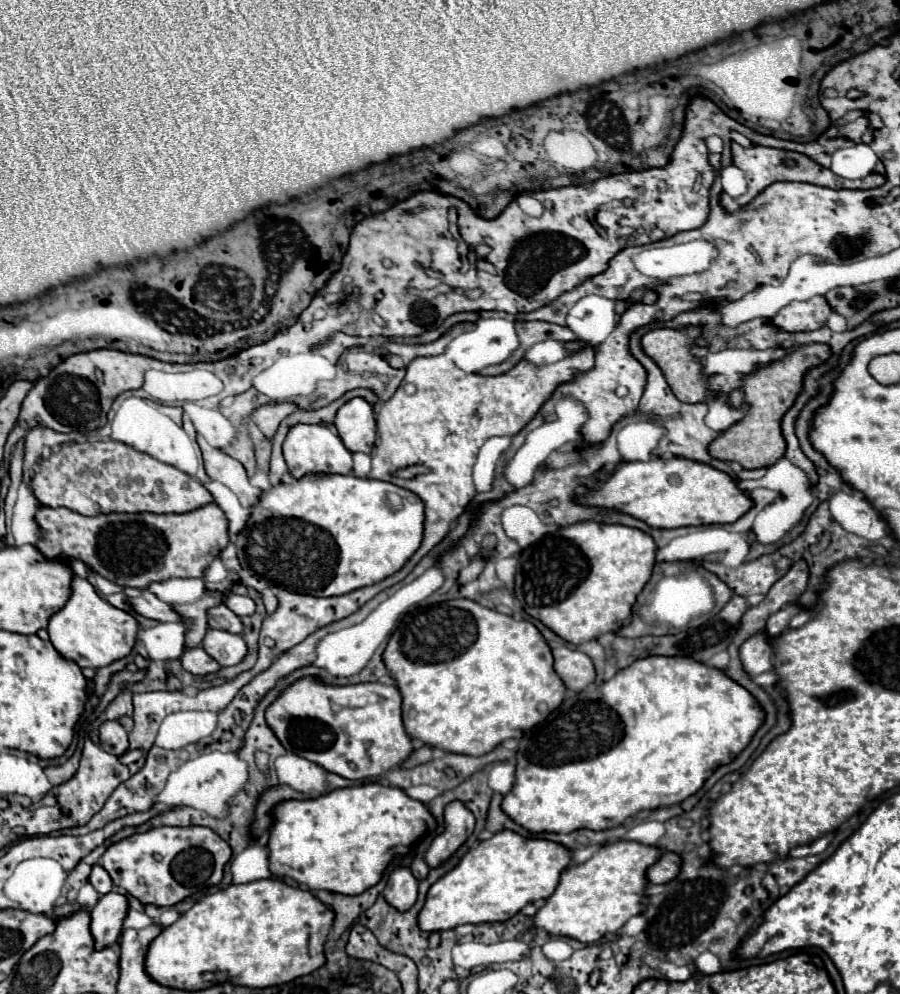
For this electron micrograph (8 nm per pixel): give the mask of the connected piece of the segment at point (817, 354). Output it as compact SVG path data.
M793 344L791 356L785 356L777 362L771 362L759 370L753 372L753 376L749 376L741 390L745 396L745 402L749 402L749 412L743 420L739 420L737 424L733 424L729 430L721 432L709 446L711 456L719 458L719 460L735 460L739 462L743 468L767 468L773 466L775 462L779 462L785 456L787 450L787 442L781 430L781 420L785 416L785 412L795 404L797 396L803 390L803 376L807 370L811 370L813 366L823 364L825 360L831 358L831 348L827 344Z

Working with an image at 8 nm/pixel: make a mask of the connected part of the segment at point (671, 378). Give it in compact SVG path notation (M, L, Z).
M659 328L659 330L651 330L641 338L643 350L659 364L659 368L663 370L673 394L681 400L681 402L703 402L707 396L707 386L699 380L703 376L703 368L701 364L689 354L691 344L697 340L699 336L699 328L685 328L681 332L677 330L669 330L669 328Z

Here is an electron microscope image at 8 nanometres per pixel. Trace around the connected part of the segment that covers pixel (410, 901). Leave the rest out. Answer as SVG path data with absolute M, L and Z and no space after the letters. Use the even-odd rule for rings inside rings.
M397 868L391 872L387 886L383 890L385 902L399 912L407 912L417 900L417 880L413 878L411 870Z

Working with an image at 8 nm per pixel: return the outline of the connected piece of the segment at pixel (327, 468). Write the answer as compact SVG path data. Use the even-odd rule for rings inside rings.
M317 424L293 426L283 442L283 456L291 476L297 480L311 474L349 474L353 468L351 452L343 446L333 426L317 426Z

